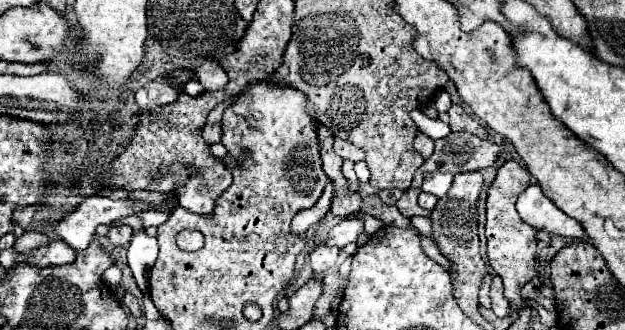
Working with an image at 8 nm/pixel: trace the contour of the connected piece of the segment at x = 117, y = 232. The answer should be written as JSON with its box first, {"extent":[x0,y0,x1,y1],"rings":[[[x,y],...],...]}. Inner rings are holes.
{"extent":[108,226,132,248],"rings":[[[112,226],[110,232],[108,232],[108,240],[110,240],[110,244],[114,248],[128,246],[130,236],[132,236],[132,228],[130,226]]]}

